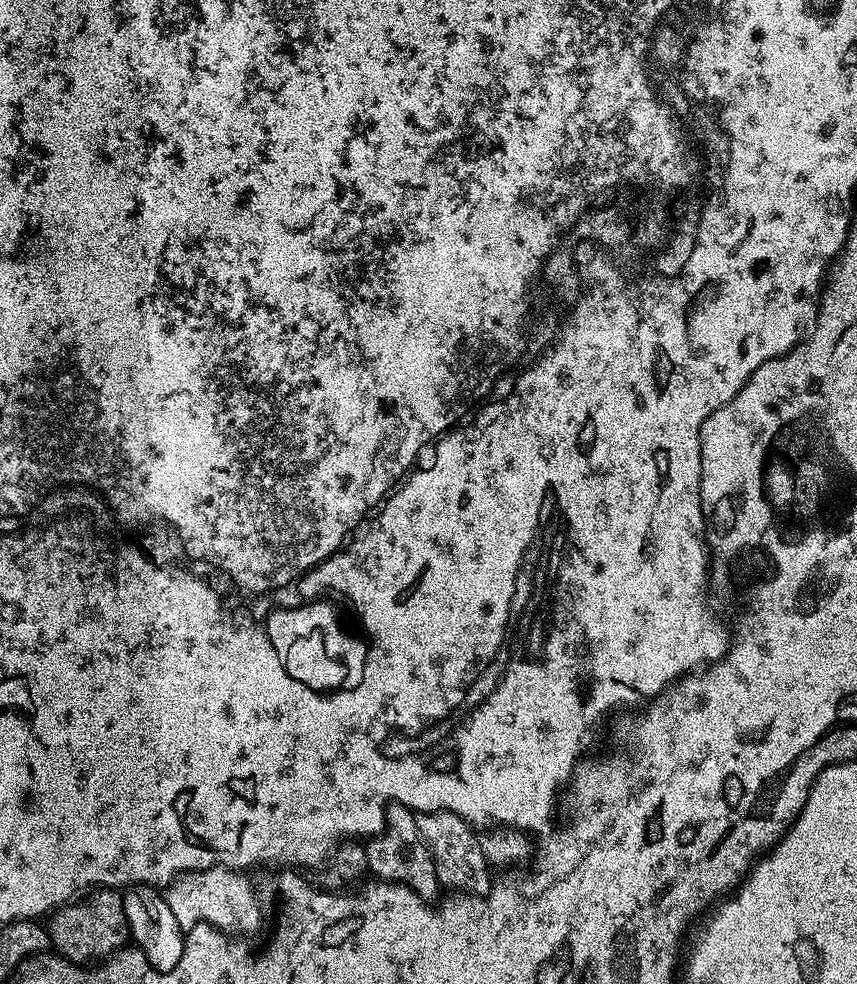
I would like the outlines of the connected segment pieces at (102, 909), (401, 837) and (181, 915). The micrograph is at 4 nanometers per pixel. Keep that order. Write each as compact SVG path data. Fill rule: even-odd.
M102 888L84 899L60 905L47 917L46 927L51 947L54 952L56 948L57 957L69 960L71 964L88 966L93 962L103 962L119 952L129 943L130 937L123 898L119 891Z
M389 804L386 827L379 836L367 841L368 872L381 880L391 880L393 884L404 884L423 900L432 902L441 895L442 885L436 872L436 863L418 830L417 813L401 804Z
M217 866L200 872L185 872L163 889L162 897L170 906L175 921L184 930L196 924L213 924L223 932L236 936L248 936L262 922L262 910L255 892L243 871Z

